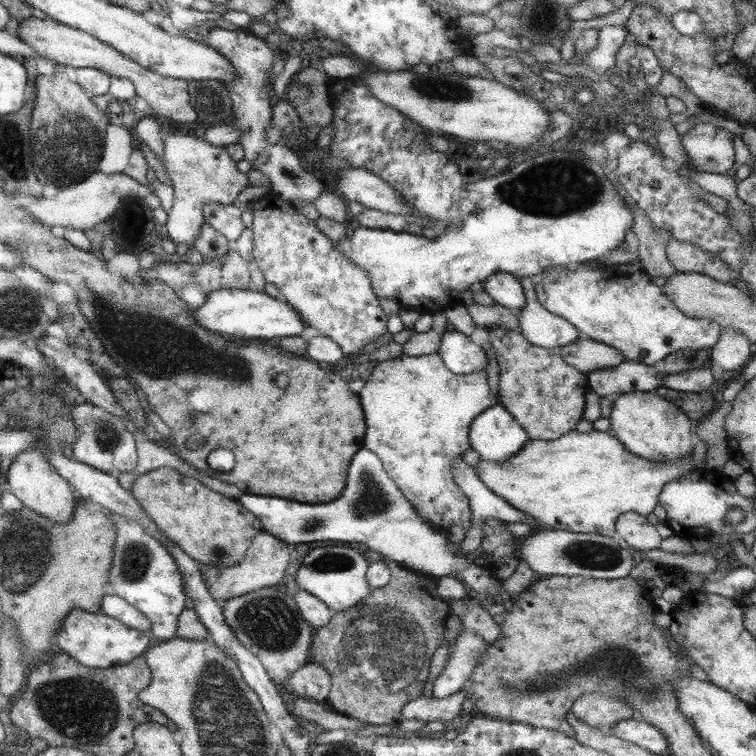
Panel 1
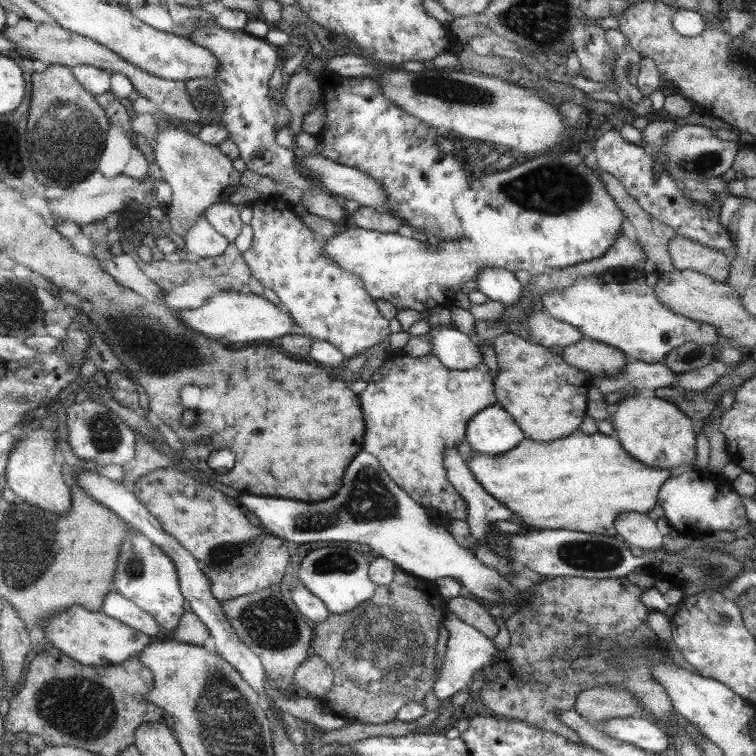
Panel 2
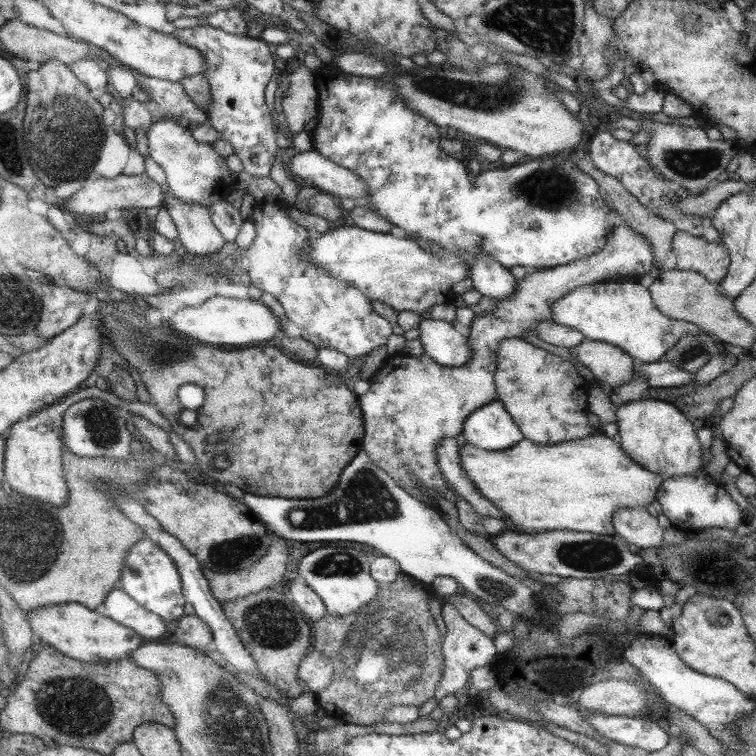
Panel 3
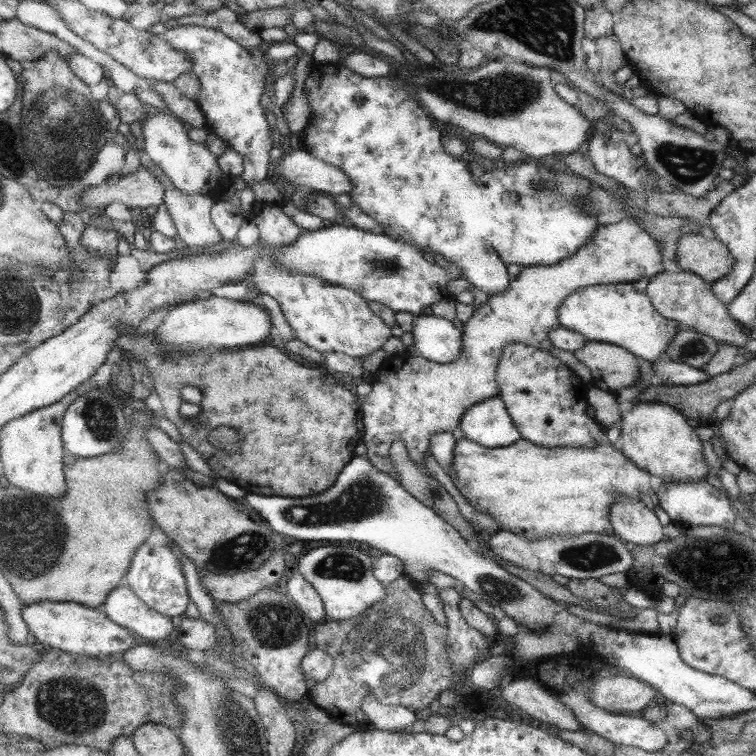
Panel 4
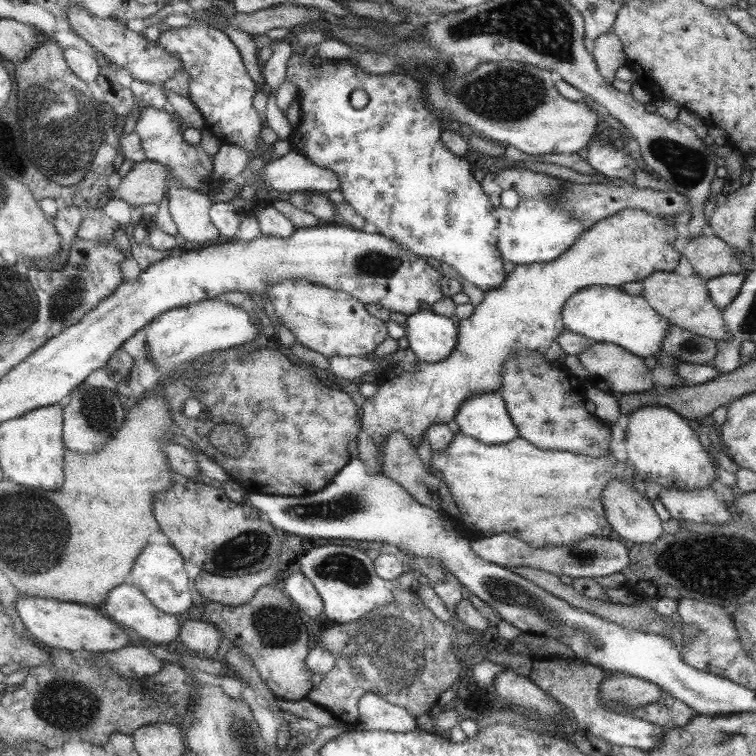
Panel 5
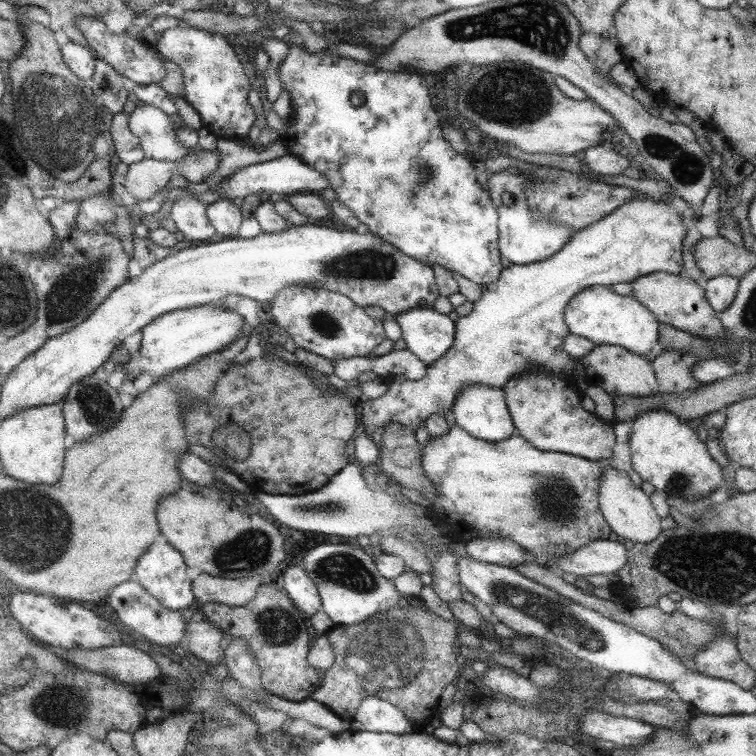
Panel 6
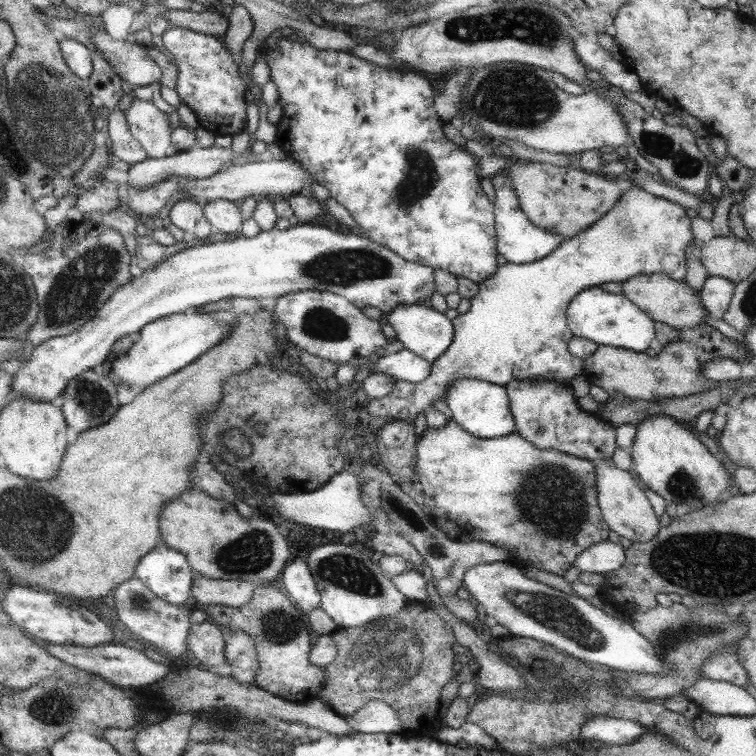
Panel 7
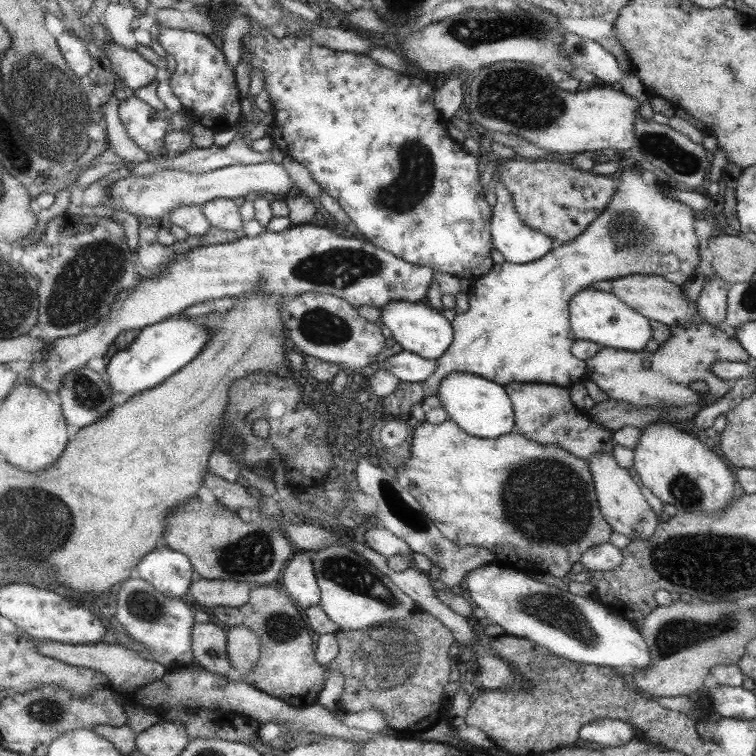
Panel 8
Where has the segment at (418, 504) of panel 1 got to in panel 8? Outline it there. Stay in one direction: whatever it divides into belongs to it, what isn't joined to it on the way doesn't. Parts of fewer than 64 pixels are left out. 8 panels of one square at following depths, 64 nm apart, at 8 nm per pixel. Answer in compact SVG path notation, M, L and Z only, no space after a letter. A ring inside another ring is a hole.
M635 168L621 170L614 178L619 186L611 193L611 200L579 237L563 246L555 245L549 253L533 262L521 265L505 261L501 264L495 263L484 277L471 282L471 290L467 293L467 310L461 314L455 313L451 320L454 341L450 342L446 352L436 360L431 376L420 383L399 382L393 392L382 398L382 410L385 410L385 414L390 418L410 420L409 407L421 404L427 396L436 396L442 380L455 371L479 375L501 386L506 386L511 381L568 386L571 382L585 379L586 363L575 358L571 351L577 338L570 327L569 302L575 293L591 287L597 281L615 280L635 274L662 277L677 286L691 276L699 264L697 236L693 230L693 210L675 198L665 196L654 184L645 184ZM665 254L675 256L677 272L665 272Z

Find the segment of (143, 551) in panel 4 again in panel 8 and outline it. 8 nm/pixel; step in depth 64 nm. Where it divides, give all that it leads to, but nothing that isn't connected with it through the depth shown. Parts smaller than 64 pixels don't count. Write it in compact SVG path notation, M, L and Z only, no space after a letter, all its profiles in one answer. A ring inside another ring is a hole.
M159 543L136 565L139 578L151 583L155 590L173 598L181 598L190 588L191 565L179 551Z

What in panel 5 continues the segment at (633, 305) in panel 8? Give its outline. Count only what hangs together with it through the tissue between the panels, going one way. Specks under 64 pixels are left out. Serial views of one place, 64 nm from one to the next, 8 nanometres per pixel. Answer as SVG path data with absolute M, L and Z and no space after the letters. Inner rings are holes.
M659 272L641 281L640 296L650 307L666 319L669 325L678 326L693 336L703 336L714 341L729 340L731 333L723 322L722 311L711 302L705 281L697 275L678 276L675 273Z

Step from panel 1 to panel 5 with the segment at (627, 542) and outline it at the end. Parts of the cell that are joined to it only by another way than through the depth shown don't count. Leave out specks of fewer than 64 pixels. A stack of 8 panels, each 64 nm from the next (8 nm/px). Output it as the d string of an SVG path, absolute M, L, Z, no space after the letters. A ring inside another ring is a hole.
M617 479L607 481L605 489L602 490L601 503L605 508L605 518L609 526L621 541L630 540L635 544L651 544L661 536L662 521L657 517L649 499L635 491L631 485Z

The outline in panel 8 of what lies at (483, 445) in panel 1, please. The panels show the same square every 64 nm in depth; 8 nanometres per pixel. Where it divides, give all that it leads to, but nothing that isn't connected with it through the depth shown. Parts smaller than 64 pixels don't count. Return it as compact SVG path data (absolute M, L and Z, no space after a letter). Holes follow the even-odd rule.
M455 371L445 377L436 390L447 420L452 421L461 431L475 438L497 438L511 433L514 426L514 409L505 386L491 382L479 375Z

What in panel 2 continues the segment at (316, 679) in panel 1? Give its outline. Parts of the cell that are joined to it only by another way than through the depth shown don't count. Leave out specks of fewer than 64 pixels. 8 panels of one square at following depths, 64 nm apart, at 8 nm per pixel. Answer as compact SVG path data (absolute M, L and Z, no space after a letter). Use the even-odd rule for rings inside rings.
M312 654L296 669L293 685L298 695L322 698L332 686L332 668Z

